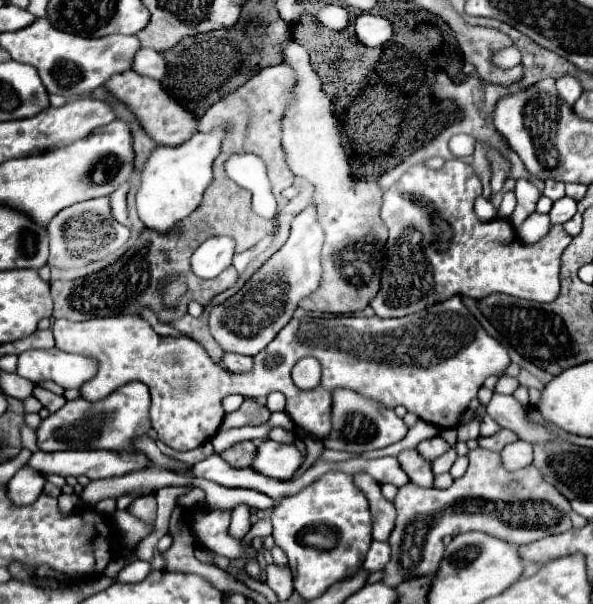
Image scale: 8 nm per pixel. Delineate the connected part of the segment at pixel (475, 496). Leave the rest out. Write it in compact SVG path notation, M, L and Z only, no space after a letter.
M475 448L469 450L469 468L447 490L427 490L417 484L399 488L397 522L389 536L391 560L383 568L383 584L395 588L403 580L413 580L437 572L443 556L443 536L479 530L509 544L521 546L545 536L561 534L571 528L571 504L557 492L535 464L521 470L505 470L497 452Z

